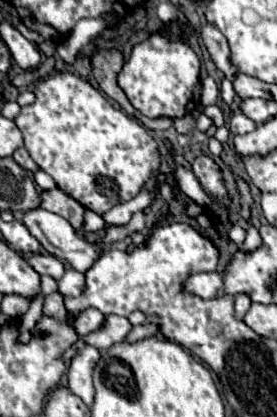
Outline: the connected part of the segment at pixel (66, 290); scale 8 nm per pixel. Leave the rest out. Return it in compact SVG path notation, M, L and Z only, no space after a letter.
M67 269L65 275L59 279L59 293L61 295L69 295L69 297L77 297L83 293L85 287L85 275L73 269Z

